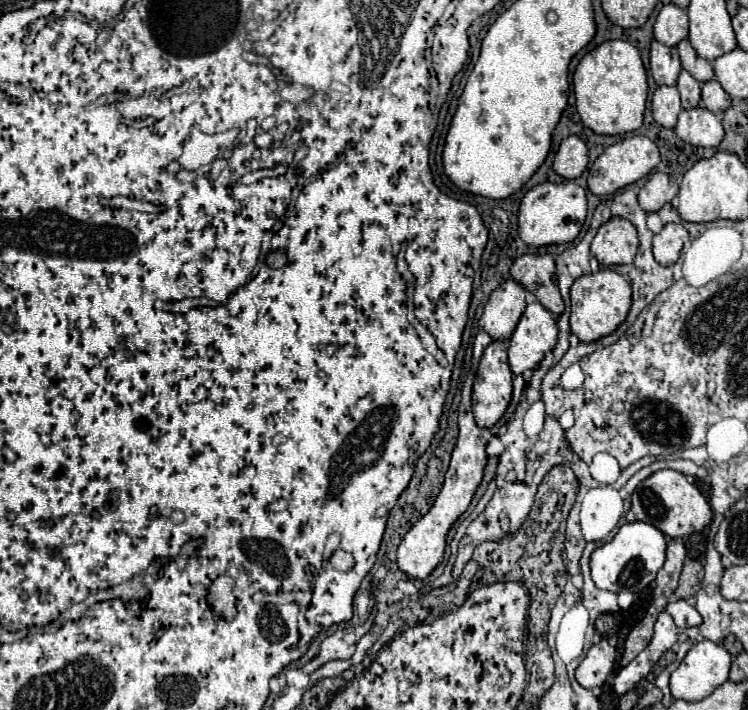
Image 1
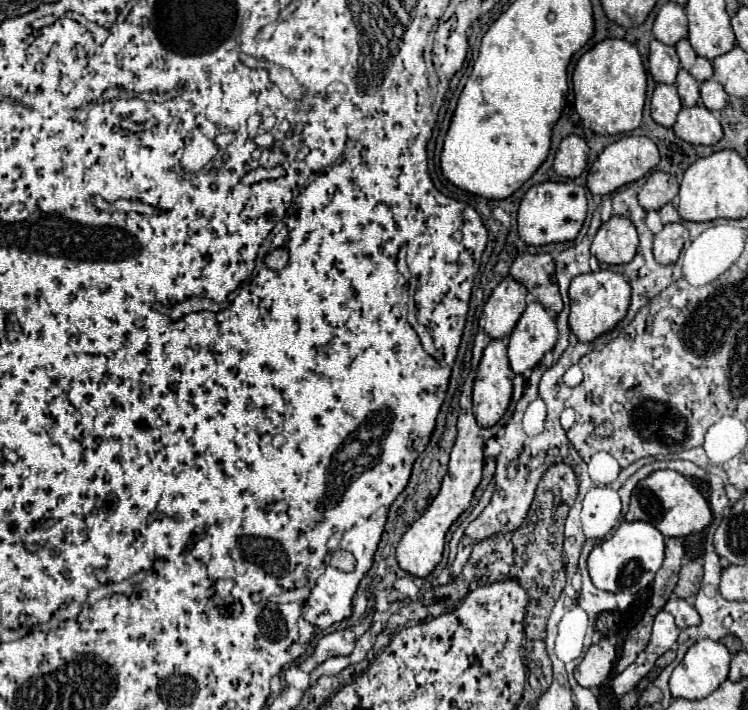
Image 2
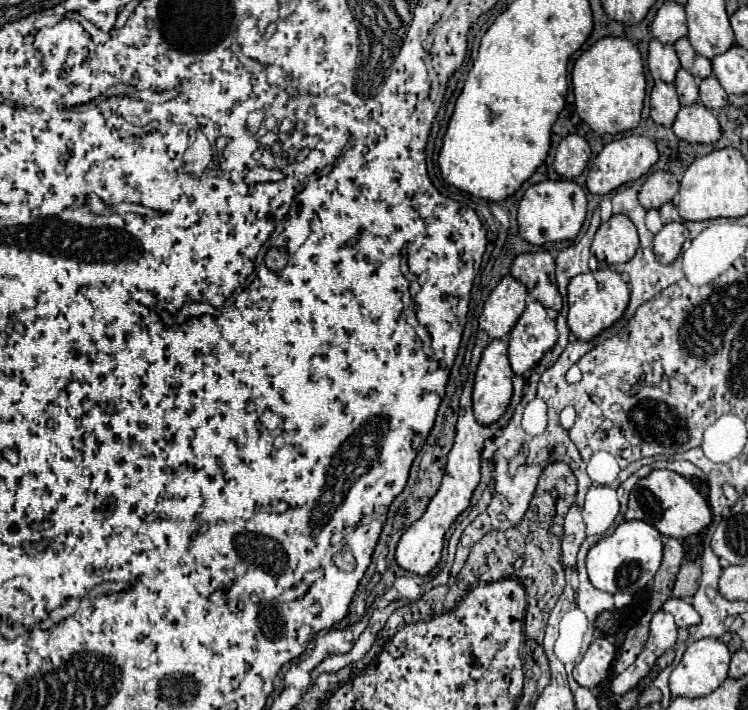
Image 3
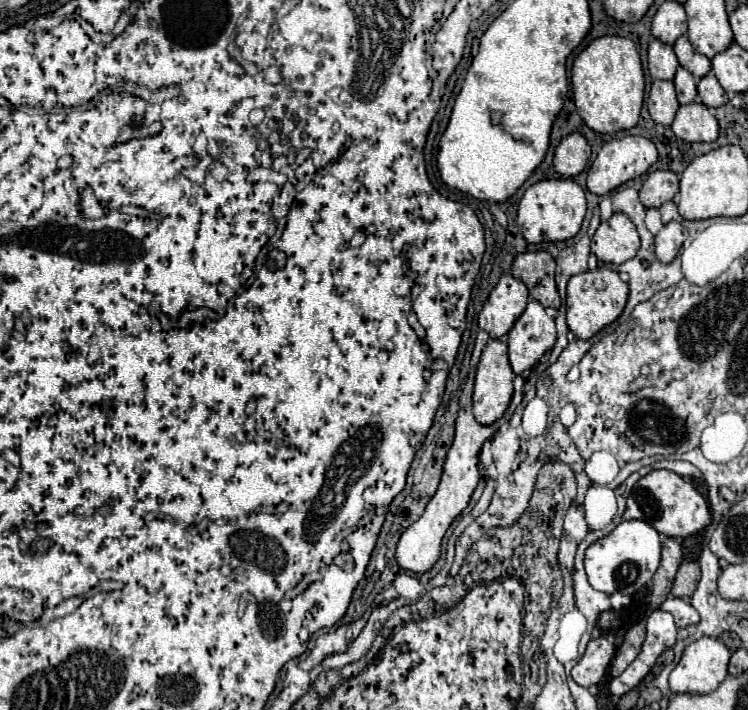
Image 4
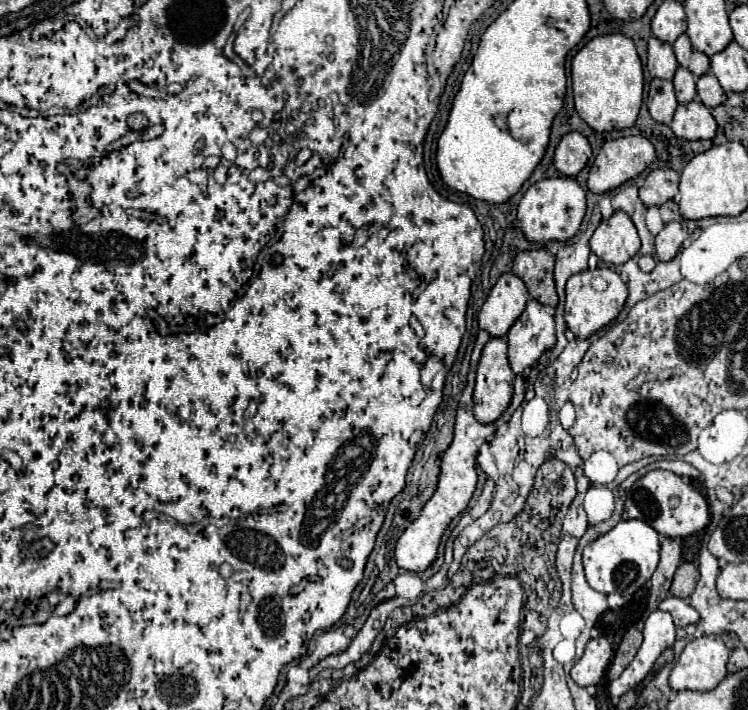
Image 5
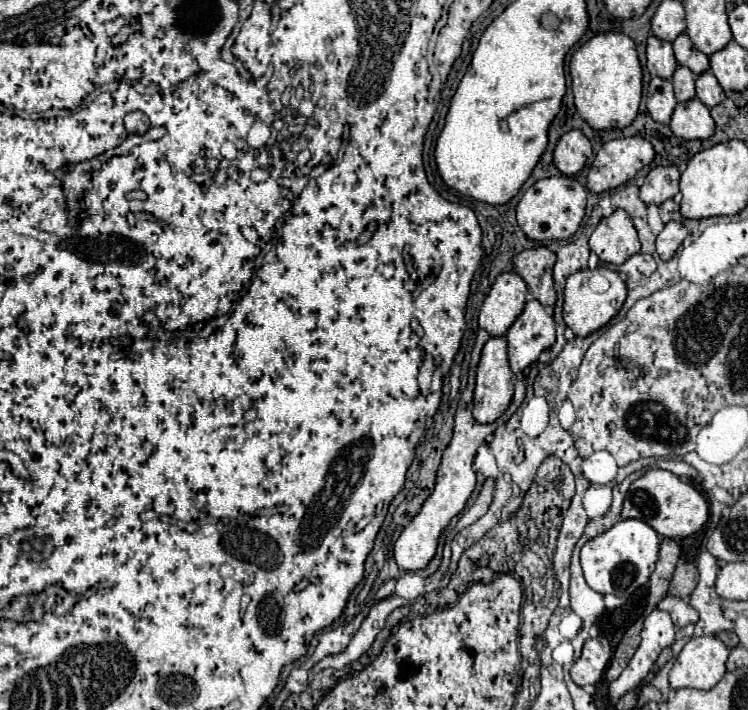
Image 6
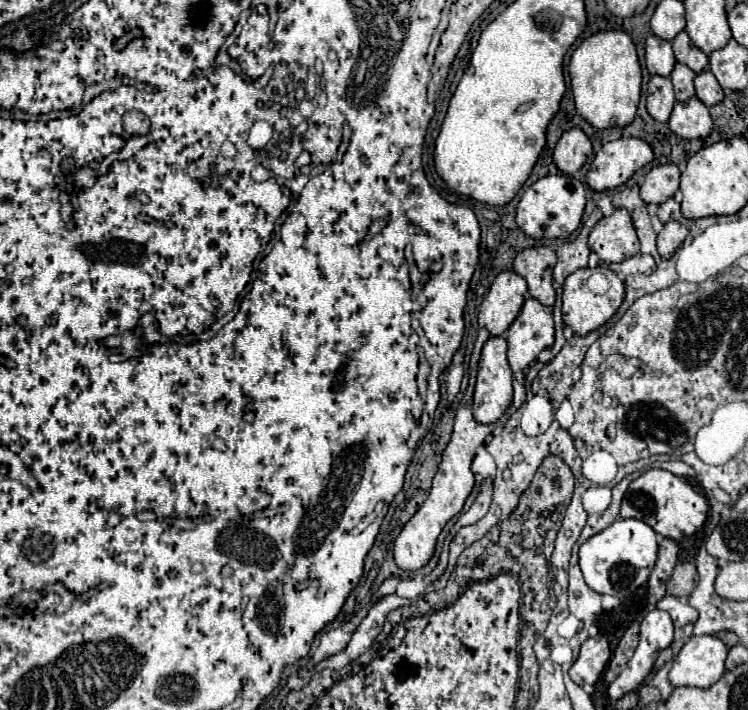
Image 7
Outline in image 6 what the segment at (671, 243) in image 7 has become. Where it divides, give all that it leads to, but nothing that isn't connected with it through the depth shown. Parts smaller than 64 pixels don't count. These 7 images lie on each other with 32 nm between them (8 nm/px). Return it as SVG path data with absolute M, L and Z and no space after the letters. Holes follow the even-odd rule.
M668 222L664 230L656 238L656 252L660 254L662 260L670 260L674 252L680 248L684 238L688 236L688 230L680 222Z

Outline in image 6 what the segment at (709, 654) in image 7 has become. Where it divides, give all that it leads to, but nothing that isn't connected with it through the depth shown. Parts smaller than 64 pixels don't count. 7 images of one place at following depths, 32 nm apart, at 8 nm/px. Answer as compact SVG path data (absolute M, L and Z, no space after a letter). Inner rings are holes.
M718 636L690 638L670 670L670 686L708 690L726 674L728 648Z

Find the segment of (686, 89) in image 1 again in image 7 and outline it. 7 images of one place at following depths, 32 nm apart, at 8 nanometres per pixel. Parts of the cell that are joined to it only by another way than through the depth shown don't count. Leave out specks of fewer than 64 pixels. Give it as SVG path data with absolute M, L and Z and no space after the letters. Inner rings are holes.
M676 64L672 70L672 84L674 84L674 94L676 100L688 100L694 96L694 72L686 64Z

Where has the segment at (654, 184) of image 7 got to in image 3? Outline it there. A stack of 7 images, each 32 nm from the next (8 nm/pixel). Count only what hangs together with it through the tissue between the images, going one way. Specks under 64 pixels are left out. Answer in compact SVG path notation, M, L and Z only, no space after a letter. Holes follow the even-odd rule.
M656 170L642 184L642 190L640 190L638 198L640 198L640 204L646 210L650 210L650 208L660 208L662 204L670 202L676 192L678 192L676 176L670 174L670 172Z

